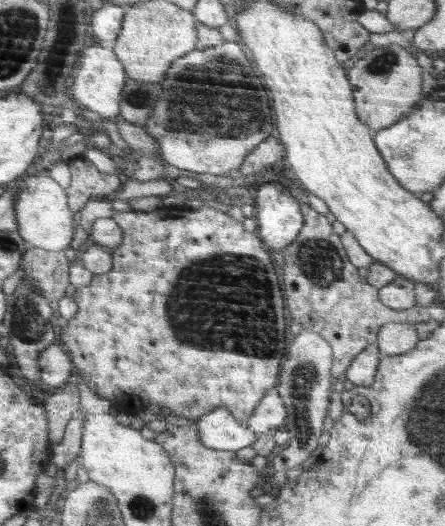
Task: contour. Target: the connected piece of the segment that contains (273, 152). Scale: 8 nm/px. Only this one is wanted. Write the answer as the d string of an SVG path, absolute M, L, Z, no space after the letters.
M275 137L266 138L249 153L237 173L248 175L263 172L265 169L275 167L285 156L285 145Z

